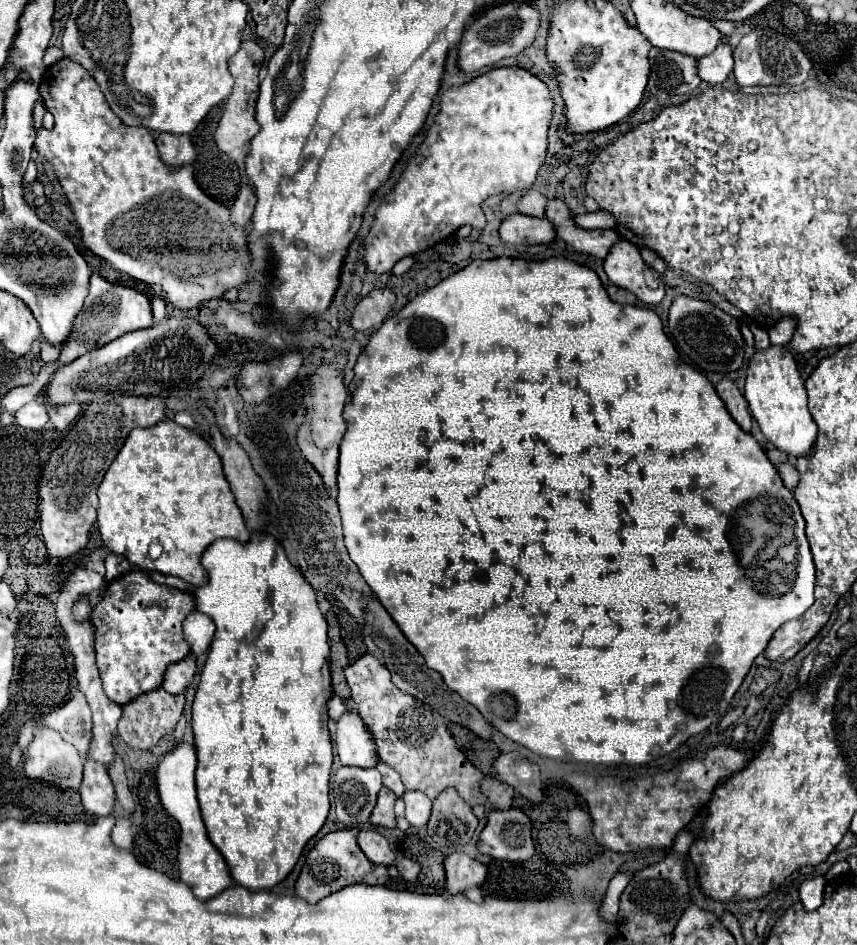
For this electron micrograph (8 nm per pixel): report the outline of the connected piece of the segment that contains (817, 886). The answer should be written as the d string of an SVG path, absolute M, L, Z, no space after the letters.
M812 878L806 880L800 886L800 900L806 910L816 910L822 904L822 892L824 892L824 878Z

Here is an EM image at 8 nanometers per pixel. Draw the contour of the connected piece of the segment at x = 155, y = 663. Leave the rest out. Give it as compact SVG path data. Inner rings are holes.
M132 570L114 582L108 584L106 598L94 606L90 614L90 622L96 632L96 656L98 656L98 668L100 676L104 682L104 692L110 696L110 700L118 704L126 704L126 700L140 696L142 692L150 692L162 684L162 676L168 664L180 662L182 658L188 656L188 644L182 638L182 620L186 618L188 612L194 610L194 598L188 592L168 588L162 584L146 584L140 586L142 582L152 582L148 580L150 576L144 570Z

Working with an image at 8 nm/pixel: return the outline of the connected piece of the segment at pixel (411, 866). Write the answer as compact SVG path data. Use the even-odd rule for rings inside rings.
M404 858L404 860L398 860L396 862L396 868L400 872L400 876L406 880L406 882L414 882L420 874L420 864L416 860L410 860L410 858Z

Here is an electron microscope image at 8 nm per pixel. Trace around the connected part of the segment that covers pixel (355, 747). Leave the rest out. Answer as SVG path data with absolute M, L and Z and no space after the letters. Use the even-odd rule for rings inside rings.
M346 712L336 726L336 752L342 766L374 768L378 764L376 744L362 718L358 714Z

